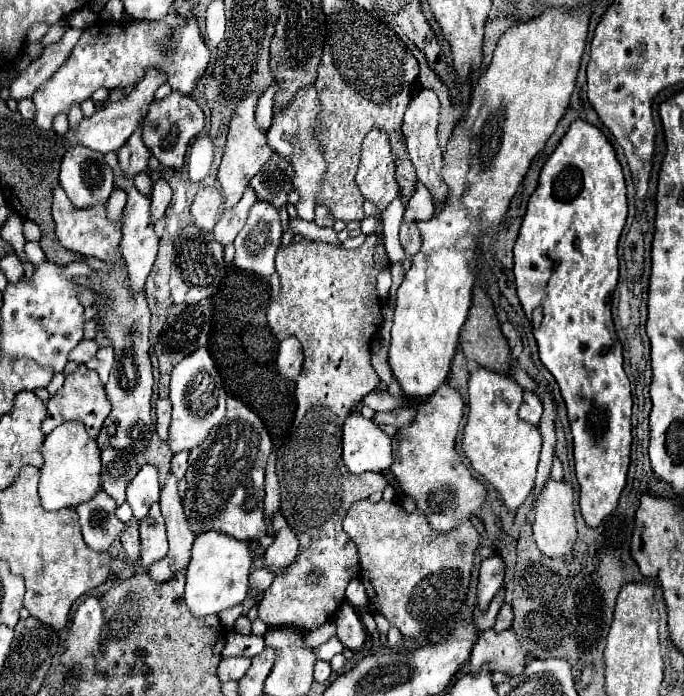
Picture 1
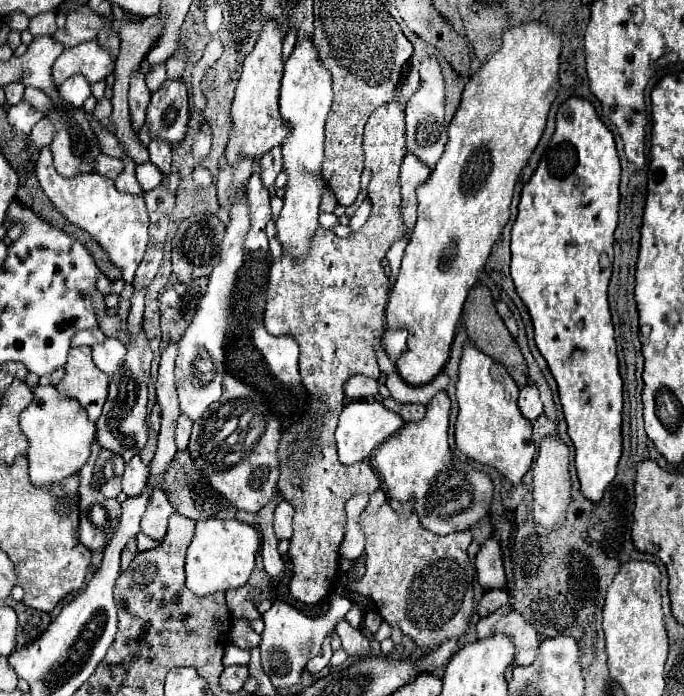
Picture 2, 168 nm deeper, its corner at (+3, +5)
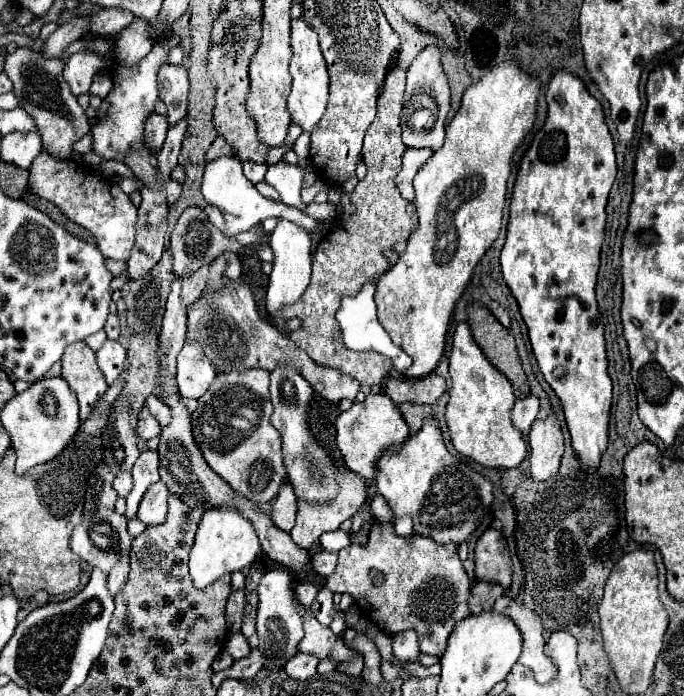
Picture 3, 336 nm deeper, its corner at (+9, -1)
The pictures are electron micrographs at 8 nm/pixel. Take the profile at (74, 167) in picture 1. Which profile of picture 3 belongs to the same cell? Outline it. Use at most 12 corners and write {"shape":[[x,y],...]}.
{"shape":[[30,47],[4,73],[52,157],[70,159],[90,121],[62,61]]}

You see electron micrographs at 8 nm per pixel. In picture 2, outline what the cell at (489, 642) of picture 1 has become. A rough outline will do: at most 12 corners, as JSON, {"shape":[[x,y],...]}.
{"shape":[[512,607],[482,617],[478,639],[502,633],[516,647],[514,667],[532,665],[538,633]]}

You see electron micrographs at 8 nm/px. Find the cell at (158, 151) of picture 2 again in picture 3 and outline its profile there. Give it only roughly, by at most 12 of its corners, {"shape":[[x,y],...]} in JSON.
{"shape":[[146,117],[146,143],[158,151],[166,139],[168,119]]}

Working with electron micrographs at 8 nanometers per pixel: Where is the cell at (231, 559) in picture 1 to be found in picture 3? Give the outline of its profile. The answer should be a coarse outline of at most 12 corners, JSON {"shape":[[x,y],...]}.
{"shape":[[236,507],[204,513],[190,551],[196,587],[248,567],[260,551]]}

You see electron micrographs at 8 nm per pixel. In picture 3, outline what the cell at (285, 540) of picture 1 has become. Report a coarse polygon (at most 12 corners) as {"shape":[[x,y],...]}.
{"shape":[[282,483],[272,503],[272,521],[282,531],[294,527],[296,495]]}

